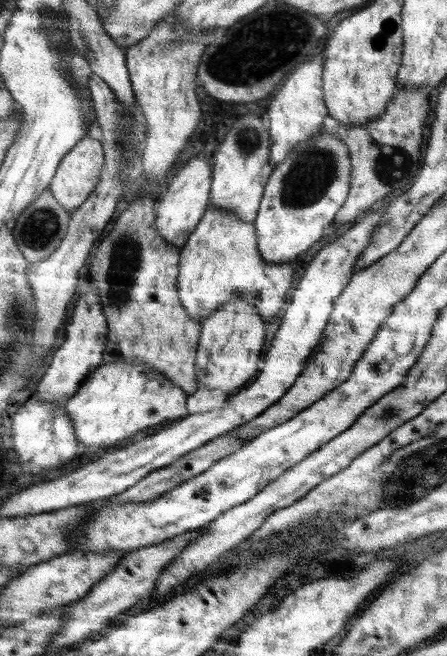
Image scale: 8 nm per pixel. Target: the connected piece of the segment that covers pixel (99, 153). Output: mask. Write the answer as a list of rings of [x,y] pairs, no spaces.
[[[84,136],[74,148],[70,149],[68,154],[64,155],[64,158],[62,158],[58,165],[58,170],[56,170],[52,178],[52,182],[49,184],[49,190],[64,210],[71,212],[86,202],[86,198],[96,188],[103,164],[103,146],[98,140],[90,136]]]

